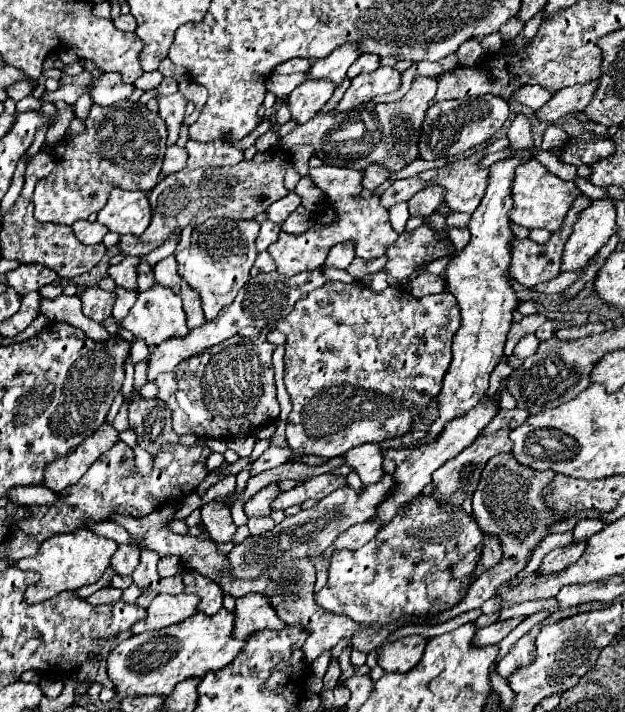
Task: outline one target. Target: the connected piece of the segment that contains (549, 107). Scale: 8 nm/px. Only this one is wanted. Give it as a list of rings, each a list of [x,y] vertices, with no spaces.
[[[591,80],[585,84],[575,84],[575,86],[569,86],[569,88],[555,92],[553,98],[543,108],[537,110],[537,118],[551,124],[567,114],[583,112],[585,106],[593,100],[597,86],[599,86],[599,80]]]

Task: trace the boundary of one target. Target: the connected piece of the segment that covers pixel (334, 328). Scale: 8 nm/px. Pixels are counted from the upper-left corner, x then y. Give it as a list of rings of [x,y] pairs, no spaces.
[[[329,282],[297,302],[293,312],[275,324],[275,330],[287,336],[283,380],[293,404],[287,418],[287,436],[291,434],[287,442],[293,448],[289,460],[295,460],[299,454],[335,458],[355,446],[379,444],[411,432],[415,420],[441,392],[443,376],[451,362],[451,340],[459,326],[461,312],[457,300],[447,292],[415,298],[399,286],[373,294],[359,282]]]

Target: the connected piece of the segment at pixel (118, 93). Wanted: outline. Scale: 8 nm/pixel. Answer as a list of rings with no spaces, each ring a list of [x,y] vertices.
[[[109,72],[103,74],[103,78],[95,84],[95,88],[91,90],[91,98],[99,106],[111,106],[119,100],[129,98],[133,90],[135,86],[123,82],[123,76],[119,72]]]

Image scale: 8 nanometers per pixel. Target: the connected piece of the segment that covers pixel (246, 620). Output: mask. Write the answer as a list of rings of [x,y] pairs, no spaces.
[[[247,594],[237,598],[235,612],[237,624],[233,630],[233,638],[239,640],[245,640],[259,630],[281,630],[287,626],[285,622],[281,622],[269,598],[263,594]]]

